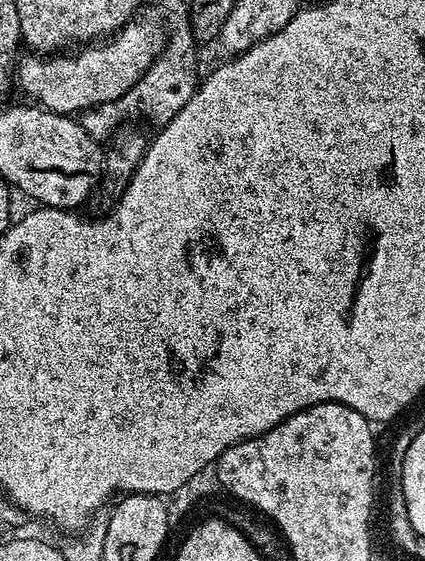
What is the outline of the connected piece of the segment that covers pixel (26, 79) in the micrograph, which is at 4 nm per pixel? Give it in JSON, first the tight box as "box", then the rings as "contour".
{"box":[16,19,164,115],"contour":[[[133,19],[119,30],[111,39],[103,43],[88,43],[83,47],[77,48],[73,57],[65,55],[28,55],[21,56],[16,70],[16,81],[18,89],[24,93],[29,93],[33,97],[33,102],[39,103],[50,113],[62,113],[65,115],[76,115],[81,111],[89,110],[91,107],[102,104],[103,101],[115,100],[123,96],[132,85],[138,83],[139,79],[160,57],[164,37],[156,27],[157,22],[140,21]]]}

